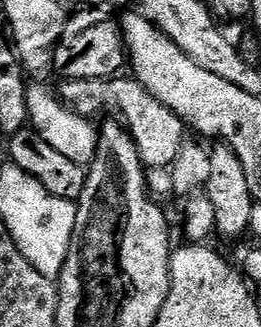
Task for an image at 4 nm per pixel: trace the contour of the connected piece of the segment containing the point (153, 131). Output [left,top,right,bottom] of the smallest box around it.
[57,75,184,171]

